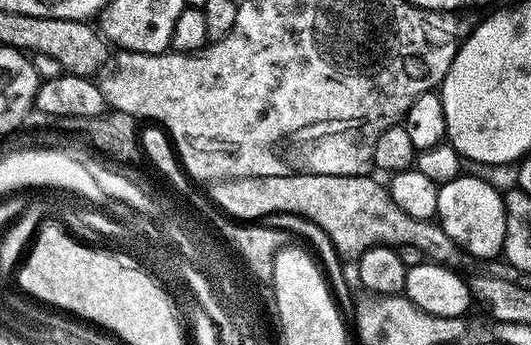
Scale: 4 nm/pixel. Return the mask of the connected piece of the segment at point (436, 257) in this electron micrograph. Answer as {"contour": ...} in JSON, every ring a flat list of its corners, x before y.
{"contour":[[334,174,241,176,231,181,232,188,225,190,222,208,229,217,240,222,260,222,264,220,263,216,276,216,279,212,284,216,301,216,314,227,321,228,328,235,329,242,336,247,337,254,349,262,359,260,363,252,377,246,391,246,400,250,403,244,409,244,431,263,457,270,473,267,473,257,459,248,435,219,410,218,410,214,406,214,406,210,394,202,387,187,372,179,371,175]]}

